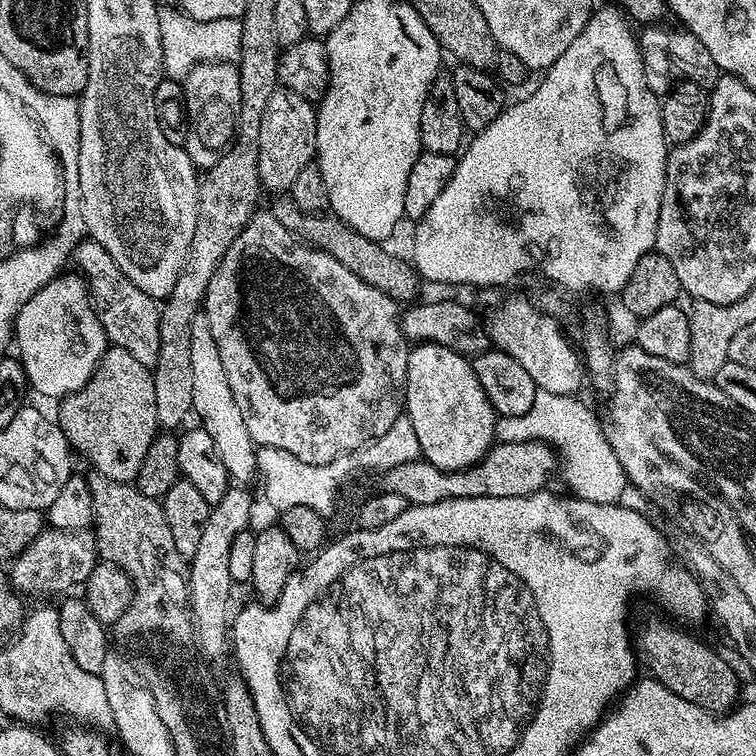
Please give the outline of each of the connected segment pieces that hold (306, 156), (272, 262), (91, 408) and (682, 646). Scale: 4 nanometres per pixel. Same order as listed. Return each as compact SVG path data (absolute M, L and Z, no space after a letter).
M280 86L266 102L266 114L262 114L262 130L258 134L258 178L265 189L272 194L284 194L291 189L294 178L308 164L313 163L316 154L316 108L313 101L294 94L294 90Z
M257 210L252 213L243 232L241 232L238 238L234 238L230 250L226 250L226 254L220 259L218 270L210 282L208 291L204 293L202 312L203 315L208 317L210 322L210 334L214 334L214 342L218 346L218 354L222 357L222 366L226 370L226 378L230 382L230 390L234 390L234 402L238 402L238 410L242 410L242 422L246 426L246 430L250 430L250 438L253 444L261 448L286 450L286 454L294 454L294 458L302 458L302 462L325 464L326 462L334 462L339 456L349 456L351 452L358 451L365 444L371 444L372 441L382 438L382 434L386 434L386 430L390 430L390 426L394 426L396 419L405 411L404 387L406 386L406 362L408 361L410 351L410 341L404 336L404 331L400 329L401 309L399 307L396 309L395 302L388 296L391 295L385 289L375 288L366 282L362 282L362 278L358 278L358 274L354 274L354 270L342 266L342 262L338 262L338 258L330 258L330 254L319 252L311 244L299 240L293 232L286 230L286 226L282 226L282 222L278 222L278 218L274 218L272 211L264 210L263 212L263 210Z
M109 347L86 386L63 397L59 404L58 423L69 445L79 455L81 452L99 475L111 480L135 481L143 458L158 435L152 369L142 366L134 354Z
M660 616L650 617L641 626L640 633L634 636L635 651L643 667L645 664L652 671L649 672L651 679L678 694L678 698L686 698L686 702L694 702L708 712L724 714L735 709L741 699L740 680L735 670L710 645L702 644L690 633L683 632L679 623Z

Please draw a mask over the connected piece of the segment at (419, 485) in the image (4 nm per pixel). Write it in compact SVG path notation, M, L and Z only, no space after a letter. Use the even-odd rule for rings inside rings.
M527 440L526 442L496 442L488 449L486 455L477 462L473 468L464 468L460 472L443 472L423 458L411 460L405 464L399 464L387 469L378 484L379 491L402 494L402 498L408 500L409 505L433 504L442 502L449 496L454 498L514 498L515 496L529 496L541 491L544 484L558 472L558 453L551 444L542 440Z

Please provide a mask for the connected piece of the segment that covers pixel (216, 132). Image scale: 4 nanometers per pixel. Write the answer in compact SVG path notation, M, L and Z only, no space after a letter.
M209 60L195 64L182 81L184 85L184 105L188 111L188 139L186 151L197 169L207 170L220 161L220 155L231 146L236 138L236 127L240 124L240 69L235 63Z

